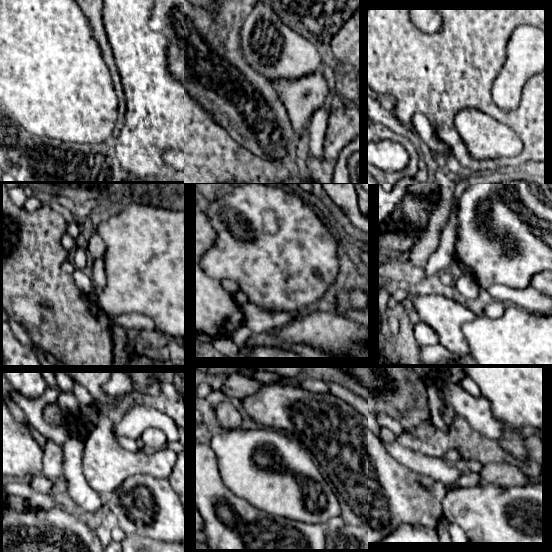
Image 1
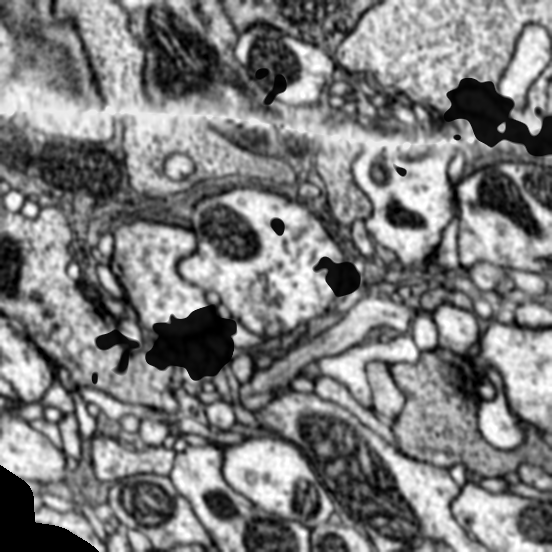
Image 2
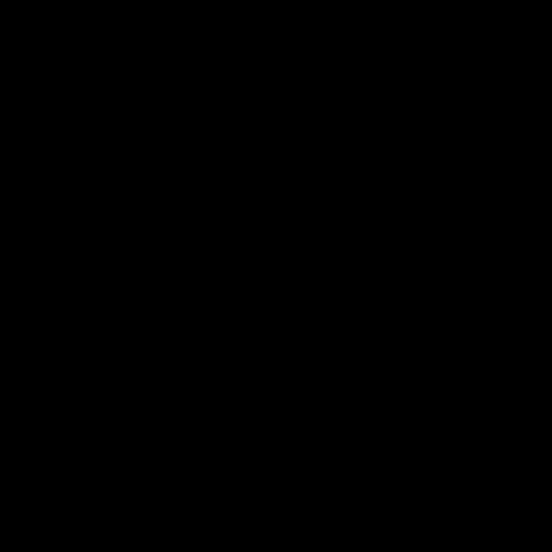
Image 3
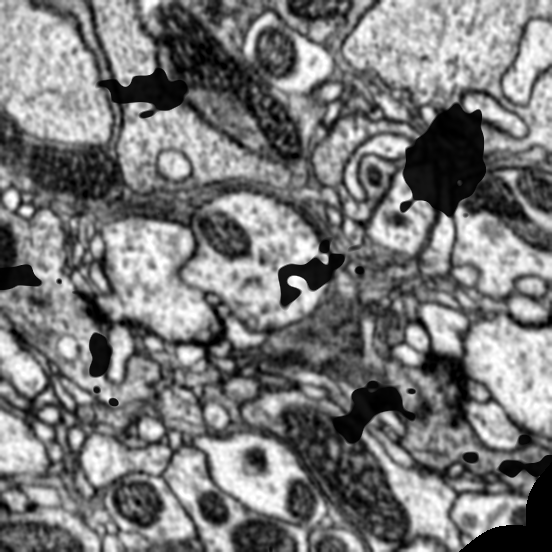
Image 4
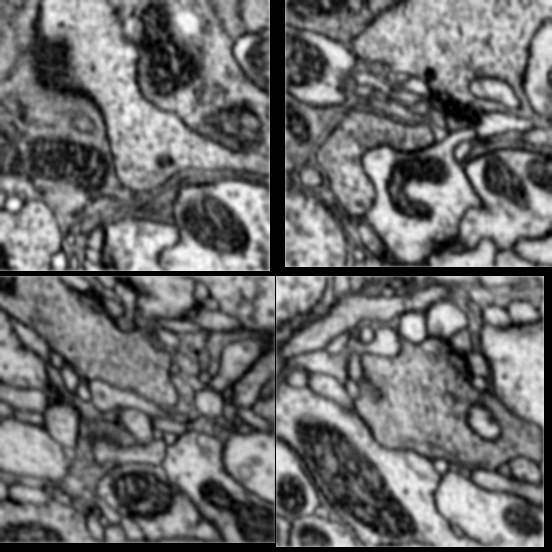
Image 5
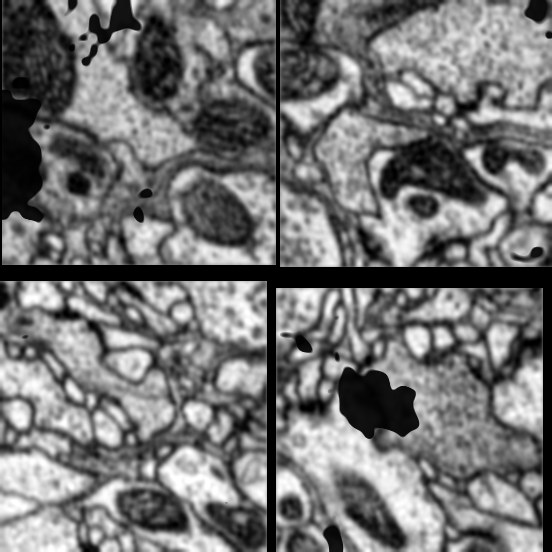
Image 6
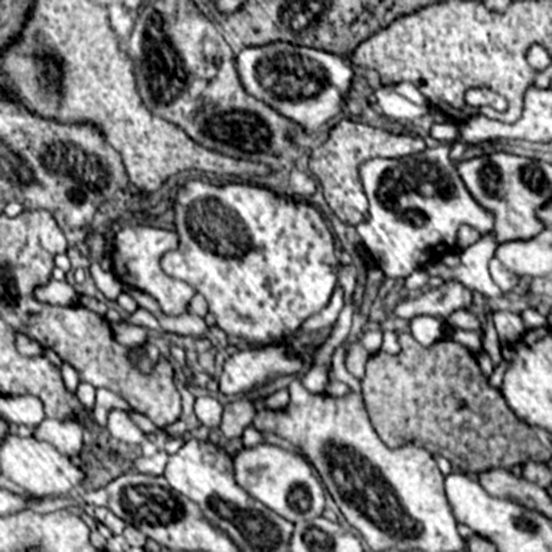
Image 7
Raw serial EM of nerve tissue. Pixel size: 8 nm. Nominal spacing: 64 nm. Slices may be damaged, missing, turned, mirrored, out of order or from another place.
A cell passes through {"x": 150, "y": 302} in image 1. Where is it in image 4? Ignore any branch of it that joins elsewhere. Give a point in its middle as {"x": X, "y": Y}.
{"x": 142, "y": 256}

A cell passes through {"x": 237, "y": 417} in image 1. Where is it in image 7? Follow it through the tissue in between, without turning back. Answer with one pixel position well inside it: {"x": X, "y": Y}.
{"x": 209, "y": 411}

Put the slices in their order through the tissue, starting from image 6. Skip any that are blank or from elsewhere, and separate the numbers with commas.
6, 7, 5, 2, 4, 1

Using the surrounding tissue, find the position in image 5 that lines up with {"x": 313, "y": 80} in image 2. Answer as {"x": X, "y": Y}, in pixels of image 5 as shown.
{"x": 328, "y": 71}

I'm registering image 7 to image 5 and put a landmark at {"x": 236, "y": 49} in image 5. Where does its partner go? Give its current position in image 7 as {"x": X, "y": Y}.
{"x": 242, "y": 54}

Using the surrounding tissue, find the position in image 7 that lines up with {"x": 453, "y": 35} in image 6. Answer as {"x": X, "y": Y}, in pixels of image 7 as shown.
{"x": 450, "y": 45}

